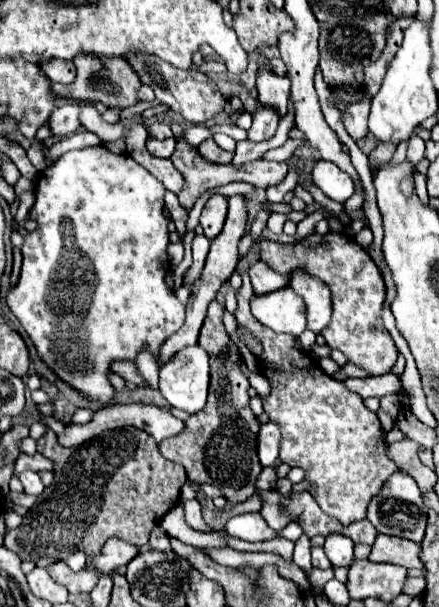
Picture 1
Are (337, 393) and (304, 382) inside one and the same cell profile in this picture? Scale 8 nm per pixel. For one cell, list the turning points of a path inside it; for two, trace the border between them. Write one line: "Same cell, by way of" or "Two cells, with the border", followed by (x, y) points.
Same cell, by way of (322, 390)

